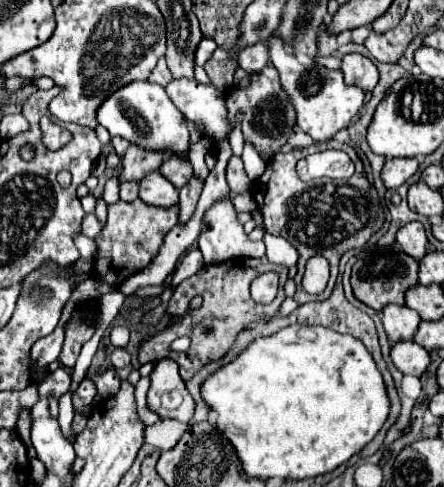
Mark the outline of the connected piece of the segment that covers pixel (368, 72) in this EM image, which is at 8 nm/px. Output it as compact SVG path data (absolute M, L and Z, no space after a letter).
M350 53L342 59L342 73L348 85L356 85L364 91L372 91L378 83L378 69L376 65L358 53Z

